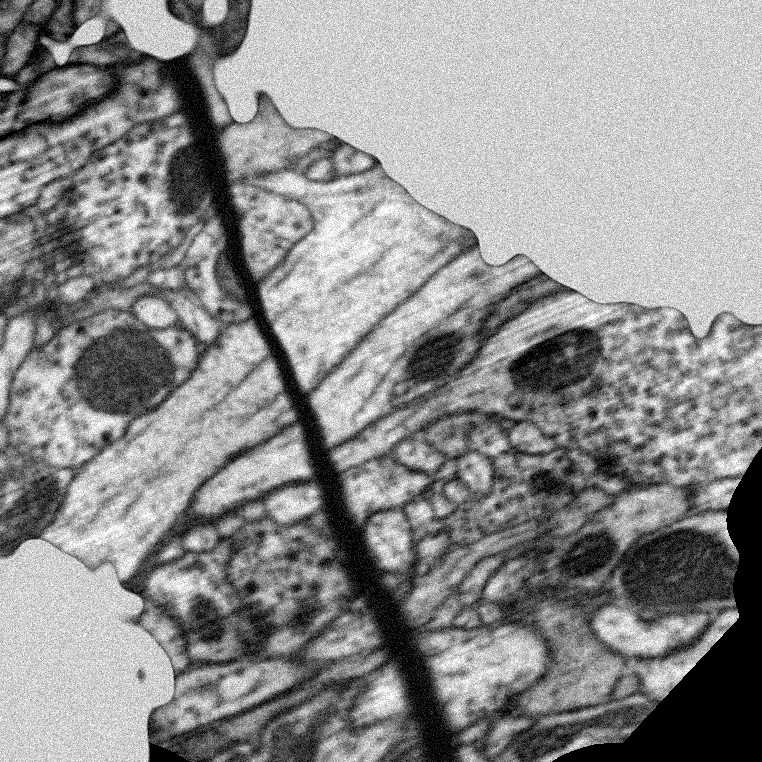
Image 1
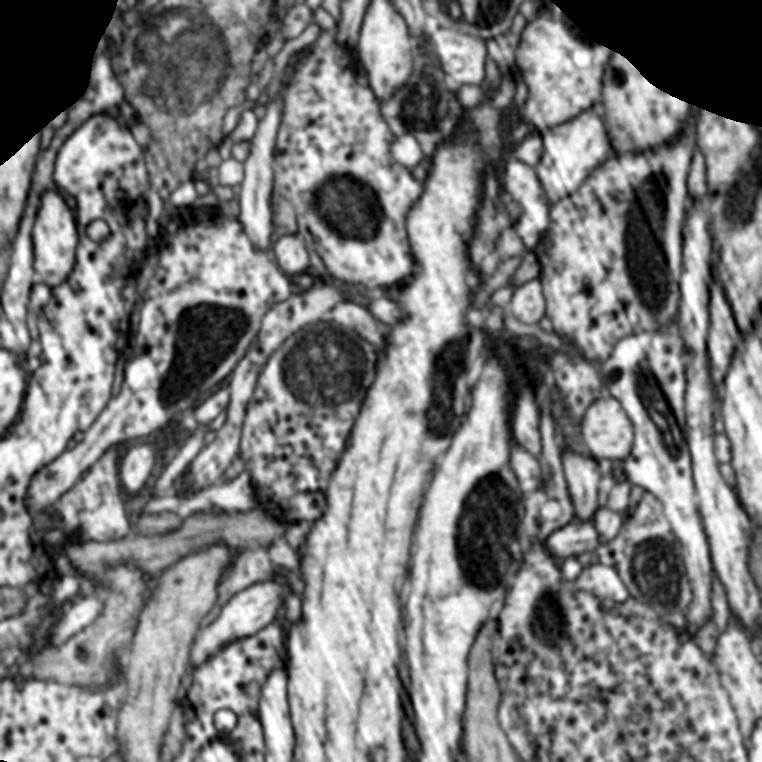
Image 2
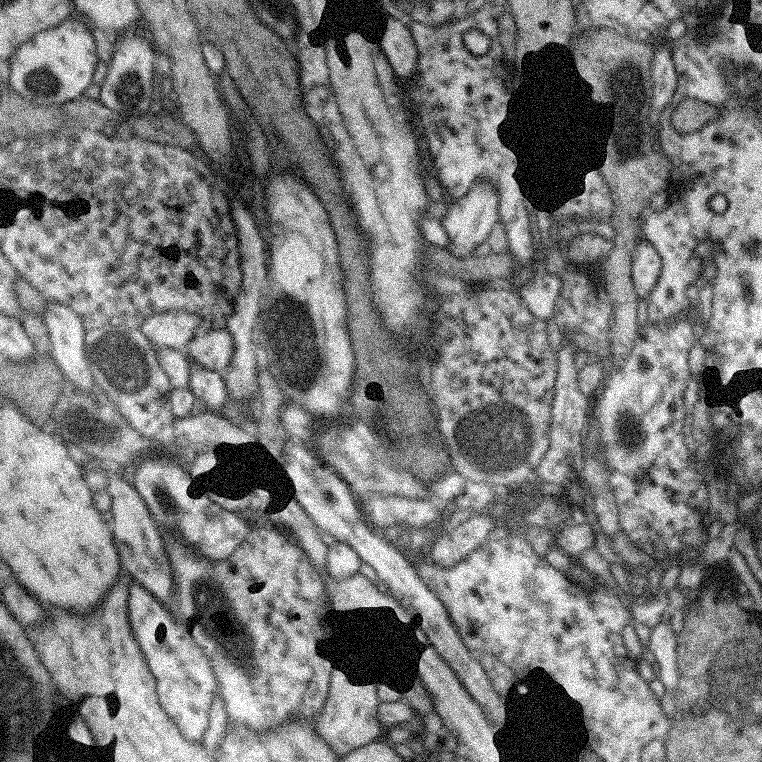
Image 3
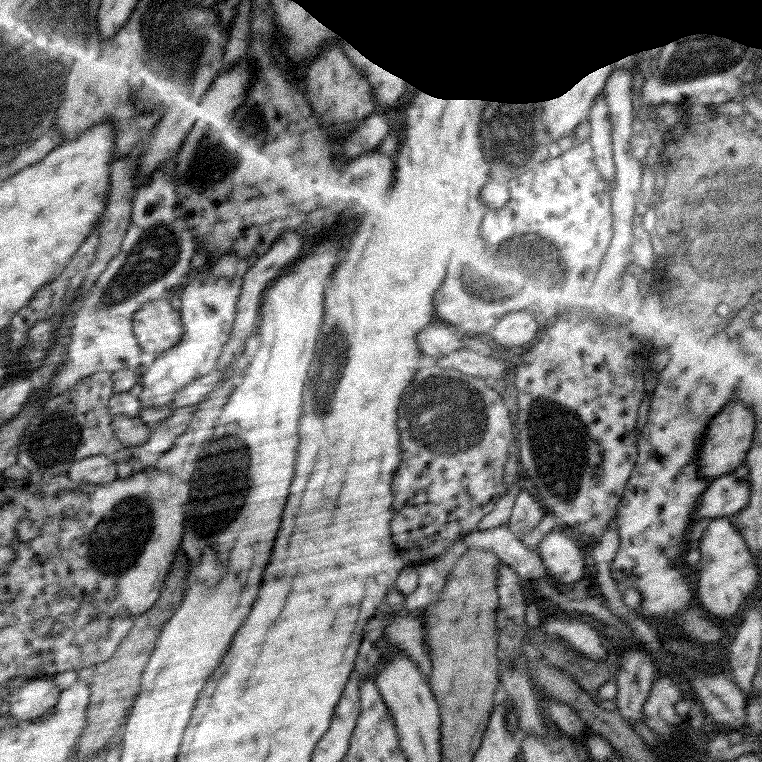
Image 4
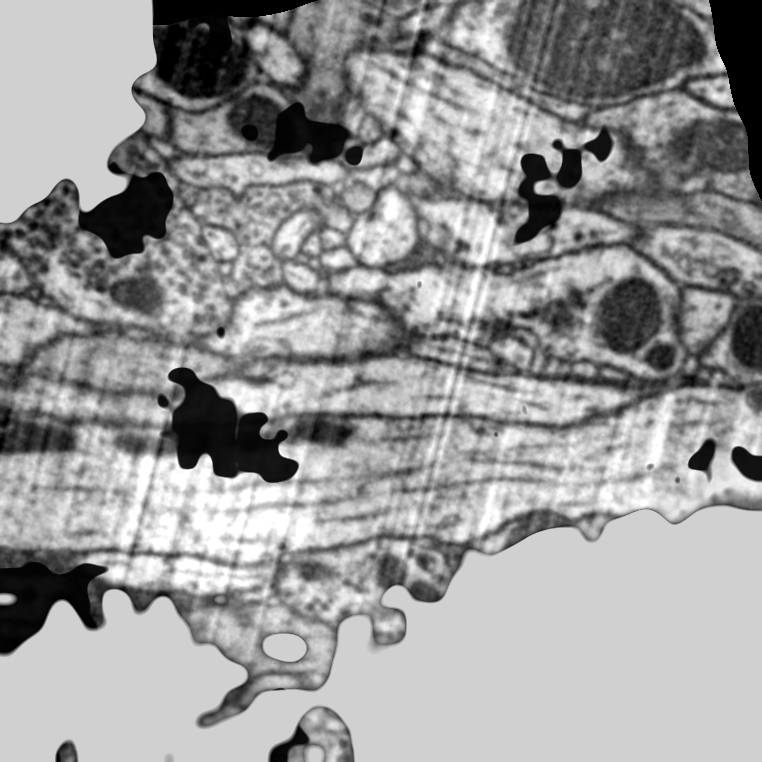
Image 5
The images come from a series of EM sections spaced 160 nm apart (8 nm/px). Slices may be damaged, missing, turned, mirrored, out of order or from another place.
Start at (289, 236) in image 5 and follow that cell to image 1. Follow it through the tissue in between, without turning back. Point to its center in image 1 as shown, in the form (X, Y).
(473, 469)

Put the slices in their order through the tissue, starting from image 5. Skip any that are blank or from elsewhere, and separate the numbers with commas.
5, 1, 4, 2, 3

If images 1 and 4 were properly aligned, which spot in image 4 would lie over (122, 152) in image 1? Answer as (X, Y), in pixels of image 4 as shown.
(623, 437)

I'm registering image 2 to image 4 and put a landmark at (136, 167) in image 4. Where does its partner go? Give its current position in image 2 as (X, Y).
(714, 293)

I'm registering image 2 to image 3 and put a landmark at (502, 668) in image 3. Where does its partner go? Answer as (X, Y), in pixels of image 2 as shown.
(399, 152)

